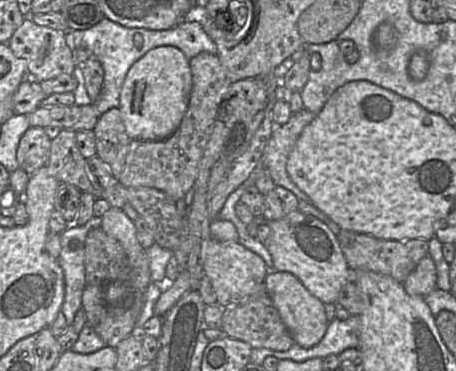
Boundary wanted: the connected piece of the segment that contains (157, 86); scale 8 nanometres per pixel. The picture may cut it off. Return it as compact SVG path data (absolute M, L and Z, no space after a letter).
M165 45L146 52L128 70L120 93L119 110L129 138L160 141L171 136L186 113L191 90L189 60L180 49Z

